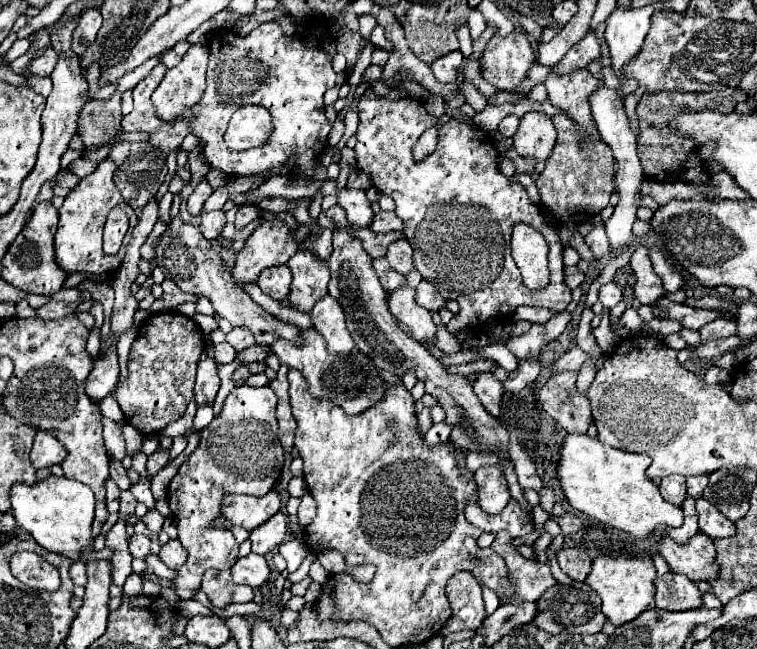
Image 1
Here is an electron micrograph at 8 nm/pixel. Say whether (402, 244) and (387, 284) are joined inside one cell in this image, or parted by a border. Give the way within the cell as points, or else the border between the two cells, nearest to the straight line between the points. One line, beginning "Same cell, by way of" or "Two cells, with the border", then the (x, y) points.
Two cells, with the border (384, 257), (390, 263), (390, 266), (396, 272), (398, 272), (398, 274), (403, 274), (406, 276)

